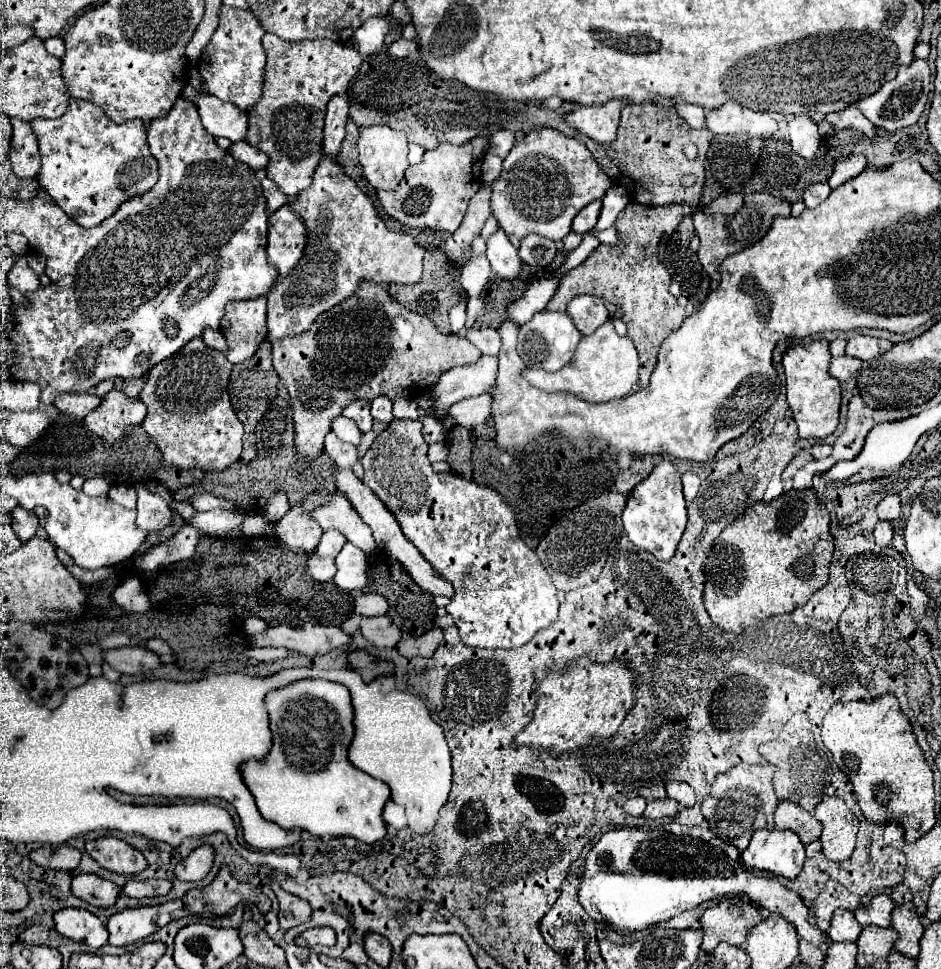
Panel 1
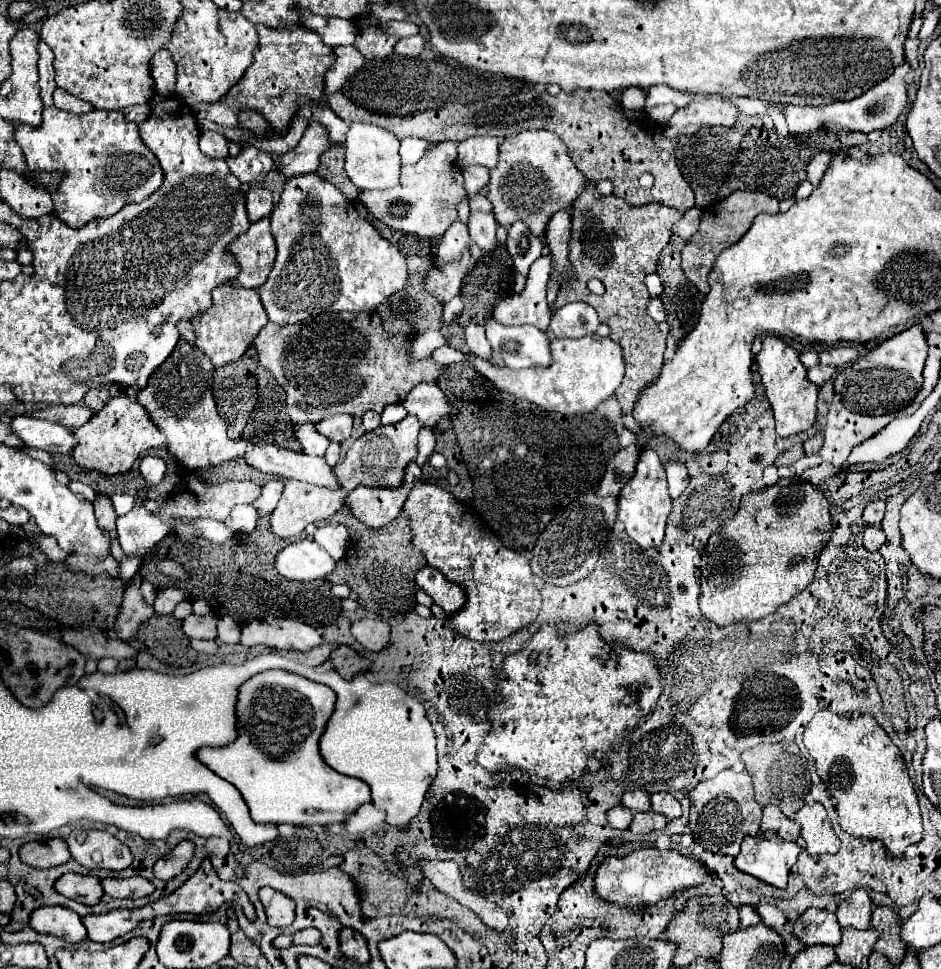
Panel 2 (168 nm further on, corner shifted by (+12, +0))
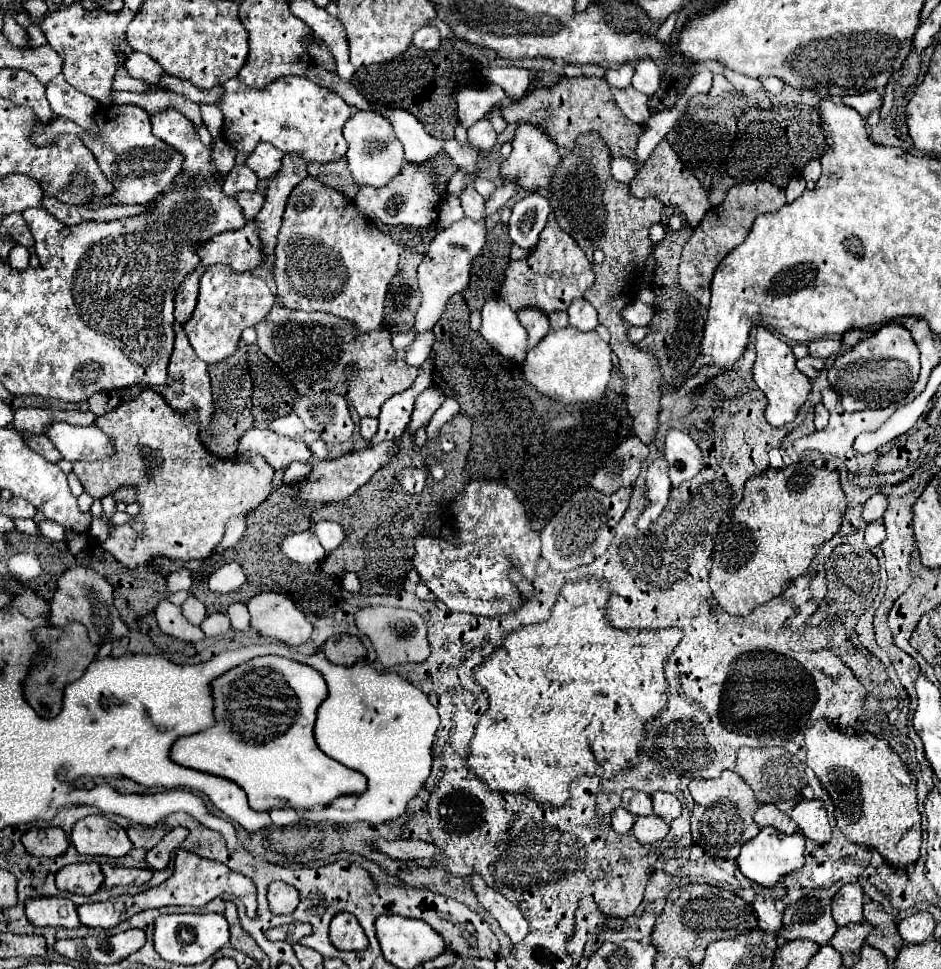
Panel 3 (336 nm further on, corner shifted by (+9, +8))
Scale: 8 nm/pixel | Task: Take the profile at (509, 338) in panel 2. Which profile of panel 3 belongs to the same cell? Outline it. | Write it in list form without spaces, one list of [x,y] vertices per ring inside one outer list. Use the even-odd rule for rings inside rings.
[[[489,299],[481,309],[481,335],[503,357],[521,363],[527,355],[527,329],[503,299]]]

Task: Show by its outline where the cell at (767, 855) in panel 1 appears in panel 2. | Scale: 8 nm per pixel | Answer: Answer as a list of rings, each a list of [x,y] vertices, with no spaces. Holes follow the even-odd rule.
[[[772,831],[756,837],[748,835],[744,837],[740,855],[734,859],[734,867],[776,889],[786,889],[790,869],[800,851],[802,849],[796,843],[788,843]]]

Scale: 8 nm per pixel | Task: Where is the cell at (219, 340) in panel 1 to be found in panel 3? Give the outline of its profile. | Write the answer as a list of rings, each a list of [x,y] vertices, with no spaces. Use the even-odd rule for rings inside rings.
[[[197,267],[183,283],[181,287],[177,289],[177,297],[175,297],[175,319],[183,325],[193,309],[195,309],[195,303],[197,303],[197,285],[199,285],[199,279],[203,275],[203,267]]]

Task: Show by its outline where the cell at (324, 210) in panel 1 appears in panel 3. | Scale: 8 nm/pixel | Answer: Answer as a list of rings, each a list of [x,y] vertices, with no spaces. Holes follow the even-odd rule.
[[[315,177],[303,179],[295,191],[291,191],[283,225],[277,235],[273,265],[273,281],[281,305],[301,311],[333,313],[355,321],[359,331],[371,331],[383,323],[383,301],[391,279],[397,275],[397,261],[399,247],[393,239],[381,233],[363,213],[359,213],[355,203],[343,193],[323,185]]]

